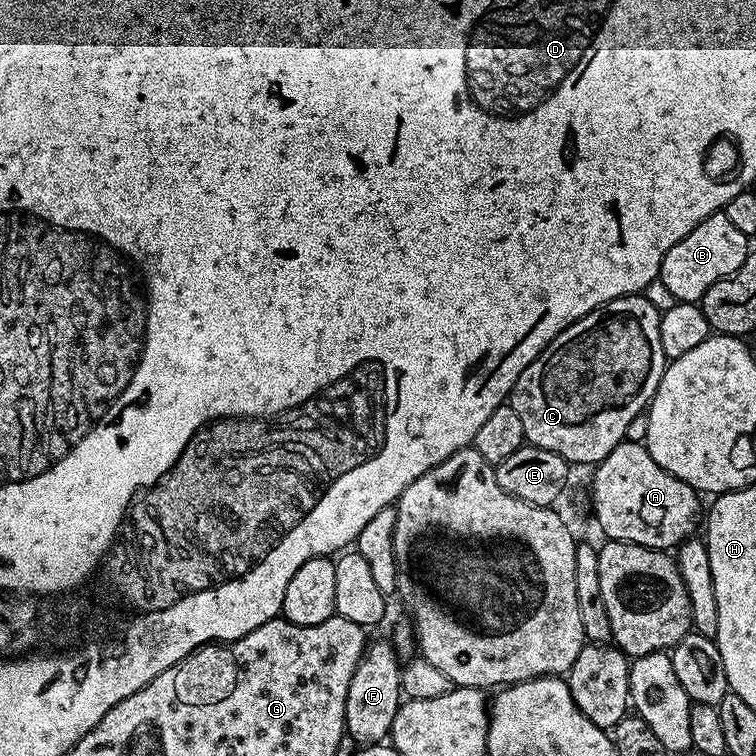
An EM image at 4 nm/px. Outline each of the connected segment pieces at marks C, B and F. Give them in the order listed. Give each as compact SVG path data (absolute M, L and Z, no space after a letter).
M643 294L623 296L578 318L578 322L549 342L542 354L522 370L512 387L510 403L522 422L525 441L531 447L562 454L572 466L595 466L610 450L625 443L626 426L647 409L662 382L666 361L660 333L661 315Z
M721 210L713 216L708 216L698 226L694 226L694 230L690 230L690 234L686 234L686 238L682 238L682 242L670 246L666 258L662 258L662 266L660 267L658 278L662 282L666 282L670 294L674 294L677 302L699 302L702 294L706 294L706 290L710 290L710 286L714 286L714 282L734 274L738 270L738 266L742 266L742 262L746 262L750 251L750 245L748 244L750 244L750 238L746 234L741 234L726 219L726 214Z
M387 639L376 640L365 647L362 658L354 670L354 678L350 678L350 690L346 694L346 706L344 707L344 730L347 739L353 745L381 743L391 733L394 714L398 714L402 703L400 686L401 663L398 661L395 649Z

